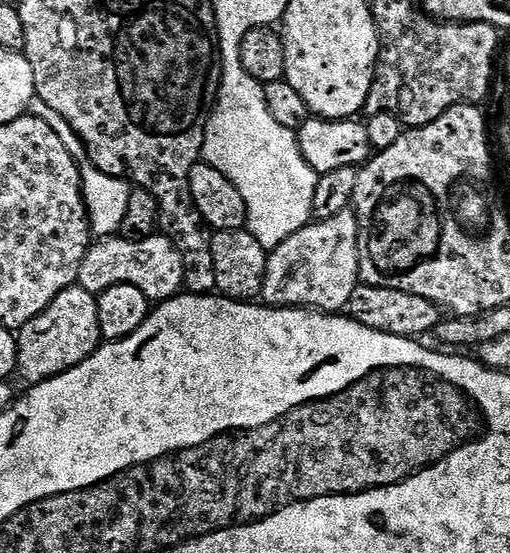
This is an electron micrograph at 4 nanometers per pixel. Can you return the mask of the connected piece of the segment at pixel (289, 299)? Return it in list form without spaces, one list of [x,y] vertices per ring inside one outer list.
[[[350,210],[337,213],[328,219],[319,219],[293,233],[281,245],[277,245],[268,256],[267,277],[263,282],[262,302],[281,307],[309,307],[317,311],[339,313],[347,306],[353,293],[361,286],[359,279],[359,251],[361,255],[361,235],[351,231]]]

